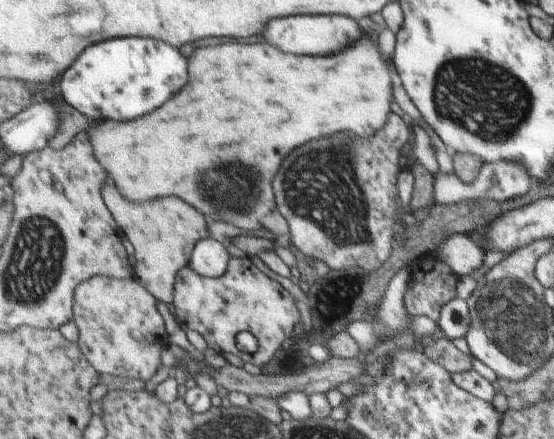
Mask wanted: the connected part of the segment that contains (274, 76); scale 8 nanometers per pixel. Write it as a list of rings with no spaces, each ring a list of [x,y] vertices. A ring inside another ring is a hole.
[[[367,35],[358,42],[353,48],[350,48],[350,51],[346,51],[344,55],[338,55],[338,57],[326,57],[326,59],[322,59],[322,57],[306,57],[306,55],[292,55],[292,53],[284,53],[282,49],[278,49],[276,45],[272,45],[272,43],[244,43],[244,41],[228,41],[228,43],[222,43],[222,45],[216,45],[216,47],[202,47],[202,49],[198,49],[192,57],[190,57],[190,85],[180,93],[180,95],[176,95],[170,103],[166,103],[164,107],[160,107],[158,111],[154,111],[154,113],[150,113],[150,115],[146,115],[146,117],[142,117],[142,119],[136,119],[136,121],[108,121],[108,119],[100,119],[100,121],[96,121],[96,127],[90,131],[91,142],[95,147],[95,155],[98,159],[101,160],[102,165],[110,171],[110,175],[112,175],[112,179],[116,179],[113,181],[119,188],[120,191],[124,194],[124,197],[128,201],[131,201],[135,204],[141,204],[146,202],[153,202],[154,200],[159,200],[160,198],[173,198],[176,196],[177,198],[182,198],[186,200],[188,203],[191,203],[194,207],[197,207],[202,213],[207,215],[207,218],[211,223],[214,221],[225,221],[226,223],[231,223],[235,226],[241,227],[242,229],[246,229],[249,231],[258,231],[259,229],[268,229],[271,232],[274,232],[276,236],[286,235],[286,233],[290,233],[291,227],[288,219],[282,213],[281,207],[277,201],[277,193],[275,189],[275,179],[276,175],[278,175],[279,169],[282,167],[284,159],[296,149],[296,147],[300,147],[302,143],[308,143],[308,141],[312,141],[312,139],[318,139],[320,135],[332,135],[332,133],[338,133],[338,131],[348,131],[348,129],[354,129],[358,135],[362,136],[371,136],[376,132],[379,132],[388,122],[390,114],[392,113],[390,110],[390,103],[395,101],[395,90],[393,87],[396,83],[401,82],[399,80],[399,76],[397,72],[394,72],[394,66],[392,66],[389,62],[386,62],[383,59],[383,55],[381,54],[381,49],[379,48],[379,43],[374,45],[372,41],[368,41]]]

